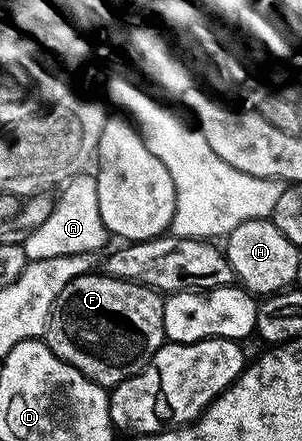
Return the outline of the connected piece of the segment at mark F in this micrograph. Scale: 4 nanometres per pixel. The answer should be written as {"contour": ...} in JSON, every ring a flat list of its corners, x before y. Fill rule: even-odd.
{"contour":[[88,273,77,277,69,281,65,289,61,289,51,310,51,316,47,318,47,348,57,357,61,357,61,361,73,365,73,369,77,369,97,385,108,389,116,387,121,381,145,369,157,349,163,346,163,300,164,296,160,292,140,283,121,281,117,277,102,273]]}

